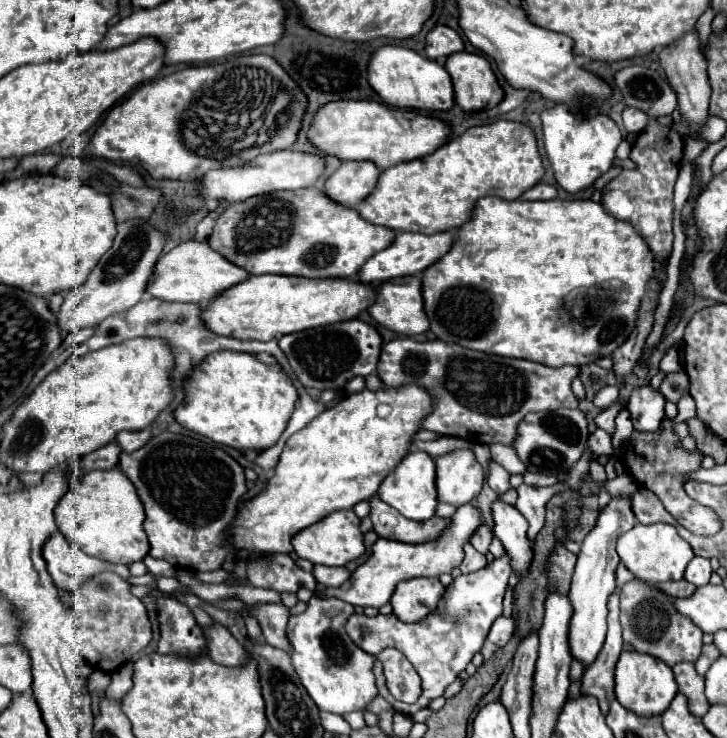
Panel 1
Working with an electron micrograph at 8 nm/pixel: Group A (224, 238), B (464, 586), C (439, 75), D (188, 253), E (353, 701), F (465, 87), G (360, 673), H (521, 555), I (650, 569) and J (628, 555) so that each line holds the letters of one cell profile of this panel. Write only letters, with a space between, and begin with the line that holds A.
A
B
C
D
E G
F
H
I J

